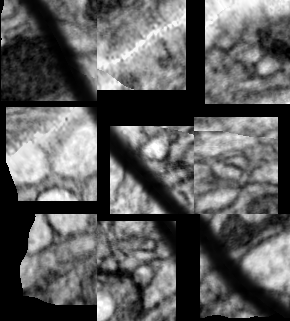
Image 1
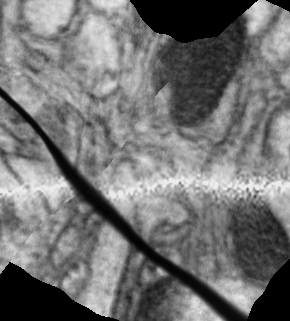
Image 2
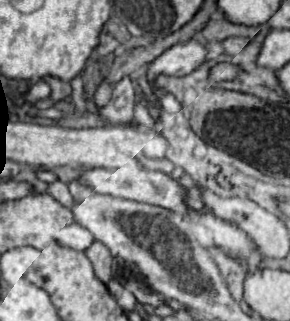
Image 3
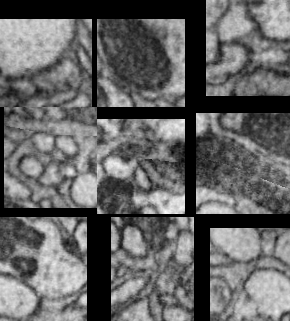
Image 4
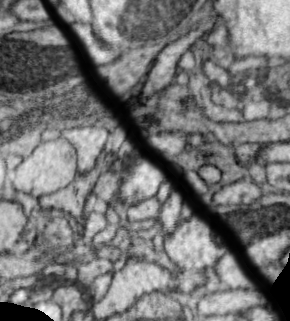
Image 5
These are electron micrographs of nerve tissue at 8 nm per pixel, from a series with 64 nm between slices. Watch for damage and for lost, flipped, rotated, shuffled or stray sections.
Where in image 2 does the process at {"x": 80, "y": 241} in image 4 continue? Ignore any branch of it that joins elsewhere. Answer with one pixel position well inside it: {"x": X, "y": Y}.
{"x": 5, "y": 143}

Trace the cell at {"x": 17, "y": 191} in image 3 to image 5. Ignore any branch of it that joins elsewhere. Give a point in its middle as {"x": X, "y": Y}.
{"x": 241, "y": 192}

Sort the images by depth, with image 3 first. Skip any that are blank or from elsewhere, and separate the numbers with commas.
3, 2, 1, 5, 4

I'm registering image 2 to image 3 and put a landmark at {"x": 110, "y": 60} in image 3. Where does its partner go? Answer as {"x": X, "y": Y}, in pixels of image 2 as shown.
{"x": 197, "y": 243}

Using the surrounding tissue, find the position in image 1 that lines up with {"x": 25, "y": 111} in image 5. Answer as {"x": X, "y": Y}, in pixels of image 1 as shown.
{"x": 39, "y": 115}

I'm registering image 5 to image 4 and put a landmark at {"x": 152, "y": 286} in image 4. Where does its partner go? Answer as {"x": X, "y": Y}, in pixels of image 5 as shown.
{"x": 120, "y": 240}

